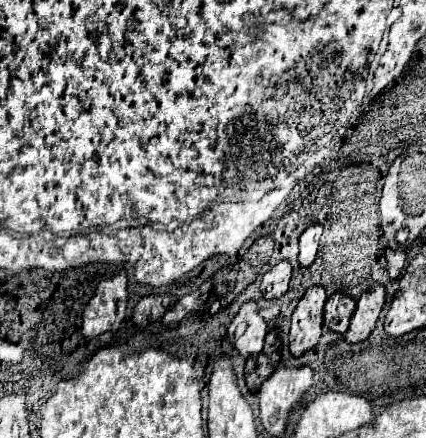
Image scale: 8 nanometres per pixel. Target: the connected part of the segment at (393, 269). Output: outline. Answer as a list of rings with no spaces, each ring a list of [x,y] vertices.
[[[397,244],[395,248],[387,246],[387,252],[385,252],[385,258],[387,258],[387,272],[389,272],[389,278],[395,280],[401,272],[401,268],[405,266],[405,260],[407,260],[407,250],[403,244]]]

